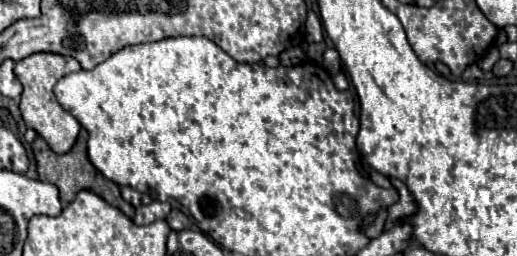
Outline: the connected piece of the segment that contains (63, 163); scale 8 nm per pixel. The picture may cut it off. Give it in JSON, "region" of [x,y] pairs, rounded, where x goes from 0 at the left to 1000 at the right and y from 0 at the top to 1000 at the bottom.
{"region":[[[159,504],[155,527],[151,527],[151,551],[143,559],[143,574],[139,574],[132,598],[112,605],[112,598],[104,598],[104,590],[93,574],[93,559],[89,559],[81,535],[70,535],[70,551],[62,559],[62,590],[66,590],[66,613],[70,613],[74,691],[85,699],[85,707],[93,707],[93,715],[108,715],[108,730],[112,730],[112,746],[116,746],[116,785],[120,785],[124,801],[132,801],[132,793],[147,770],[147,754],[151,754],[155,738],[170,738],[170,746],[182,746],[186,762],[193,762],[197,777],[205,777],[213,801],[236,816],[236,832],[255,855],[255,848],[259,848],[259,809],[236,777],[232,730],[221,723],[213,699],[205,699],[205,691],[174,637],[170,598],[166,598],[166,551],[170,551],[170,520]]]}

